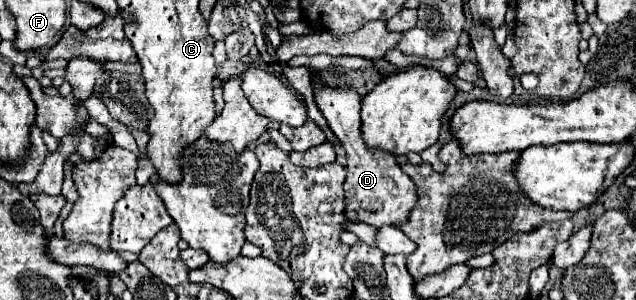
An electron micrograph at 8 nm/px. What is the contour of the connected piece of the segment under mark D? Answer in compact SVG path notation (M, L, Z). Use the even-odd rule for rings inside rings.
M313 70L313 98L319 112L327 118L329 128L341 140L347 152L347 180L345 180L345 216L351 222L369 226L403 224L417 204L417 190L409 176L399 168L395 156L383 150L371 150L361 138L361 96L353 88L329 88Z

